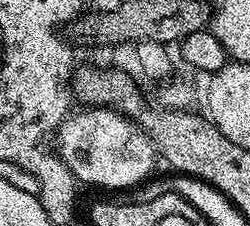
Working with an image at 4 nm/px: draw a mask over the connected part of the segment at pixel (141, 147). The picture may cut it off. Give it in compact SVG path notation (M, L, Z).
M83 108L80 114L72 113L60 124L53 138L53 146L59 159L73 172L76 183L104 186L107 190L127 190L130 186L138 187L146 183L152 177L151 169L155 166L155 158L157 162L157 147L148 138L146 130L136 125L128 115L114 108Z

